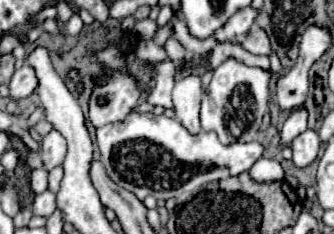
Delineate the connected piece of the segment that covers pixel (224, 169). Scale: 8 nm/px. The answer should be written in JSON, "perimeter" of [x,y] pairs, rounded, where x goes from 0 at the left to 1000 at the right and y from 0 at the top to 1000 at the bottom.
{"perimeter":[[[386,483],[374,517],[296,543],[290,620],[326,756],[356,799],[398,816],[416,850],[458,833],[488,859],[626,774],[734,739],[781,662],[775,611],[668,620],[644,568],[596,568],[578,585],[530,509],[452,483]]]}

